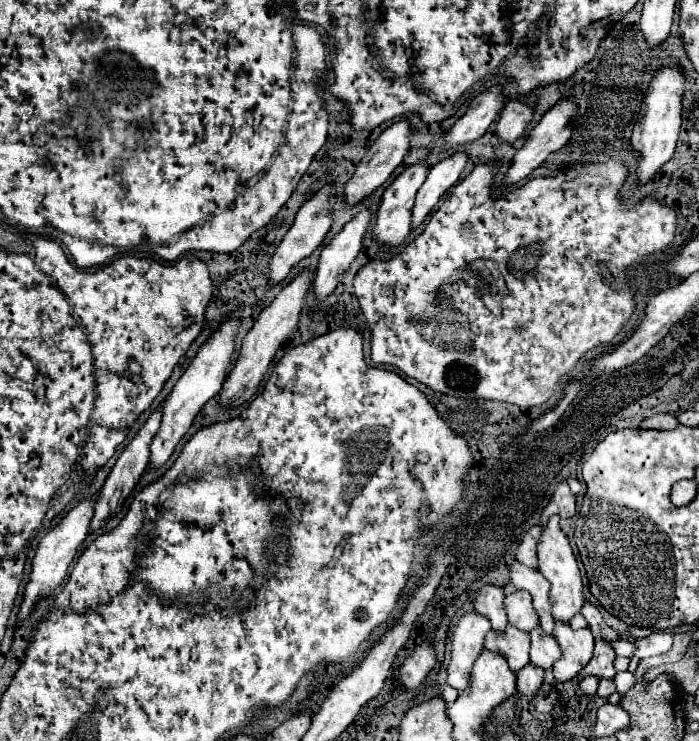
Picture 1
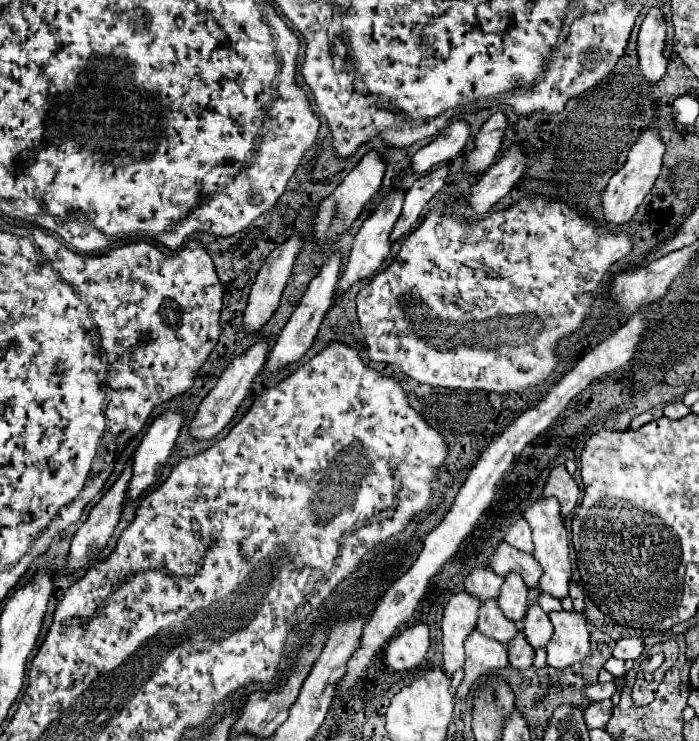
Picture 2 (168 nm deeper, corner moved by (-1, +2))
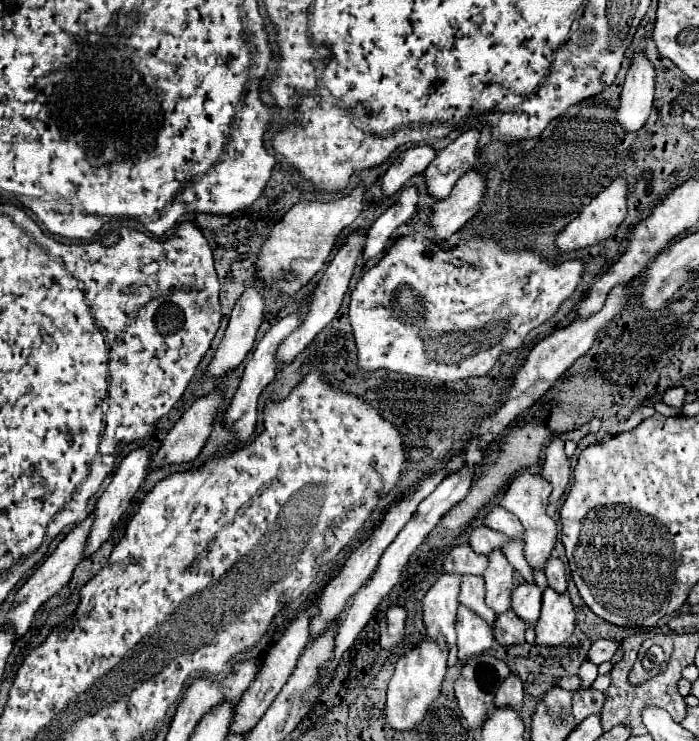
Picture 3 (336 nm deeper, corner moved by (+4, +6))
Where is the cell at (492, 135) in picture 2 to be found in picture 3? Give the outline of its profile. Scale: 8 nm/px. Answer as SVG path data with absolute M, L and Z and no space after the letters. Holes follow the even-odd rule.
M477 130L463 132L459 138L455 138L449 146L445 146L431 160L431 164L423 172L429 196L433 196L435 200L443 200L443 198L447 198L447 194L451 194L455 182L467 170L471 170L471 166L475 162L477 140L479 140Z

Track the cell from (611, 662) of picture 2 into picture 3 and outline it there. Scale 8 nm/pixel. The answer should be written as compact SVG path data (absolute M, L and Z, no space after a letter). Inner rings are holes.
M585 660L585 662L581 662L577 676L579 676L579 680L583 682L583 688L591 688L591 684L593 684L595 678L597 678L597 666L591 664L589 660Z

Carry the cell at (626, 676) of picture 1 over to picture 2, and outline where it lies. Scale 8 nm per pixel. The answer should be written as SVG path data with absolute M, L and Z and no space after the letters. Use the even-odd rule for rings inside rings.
M612 680L612 682L606 682L606 684L594 684L594 686L588 686L588 688L584 690L584 694L586 694L590 700L606 700L606 698L610 698L610 696L616 694L616 692L620 692L620 688L616 686L614 680Z

